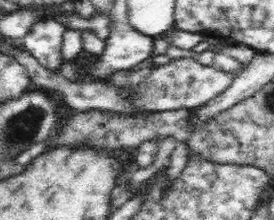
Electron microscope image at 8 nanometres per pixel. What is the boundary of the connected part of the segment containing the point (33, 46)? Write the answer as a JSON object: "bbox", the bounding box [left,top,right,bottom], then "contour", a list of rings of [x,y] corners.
{"bbox":[21,19,66,73],"contour":[[[56,19],[40,20],[30,28],[21,44],[44,68],[60,73],[60,64],[65,60],[60,52],[62,34],[66,30]]]}

